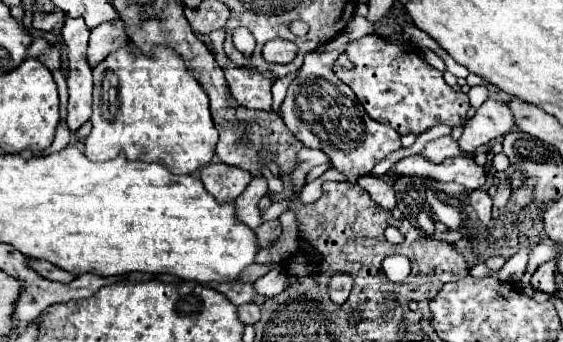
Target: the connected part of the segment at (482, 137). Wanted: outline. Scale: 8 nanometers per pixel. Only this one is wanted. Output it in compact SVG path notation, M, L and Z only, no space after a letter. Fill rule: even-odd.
M487 100L465 124L459 144L465 152L475 152L479 146L485 146L491 140L509 134L513 128L515 122L509 106L505 102Z

